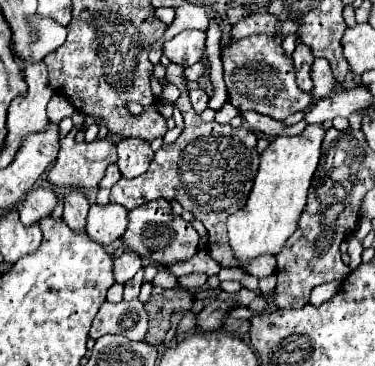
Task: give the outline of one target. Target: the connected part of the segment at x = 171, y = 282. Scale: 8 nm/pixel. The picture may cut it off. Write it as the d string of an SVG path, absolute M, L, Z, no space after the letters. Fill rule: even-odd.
M160 269L160 271L158 271L158 275L154 277L154 281L152 281L152 283L154 283L154 285L158 285L158 287L162 287L162 289L170 289L170 287L176 287L178 279L176 279L174 275L170 275L168 271Z

